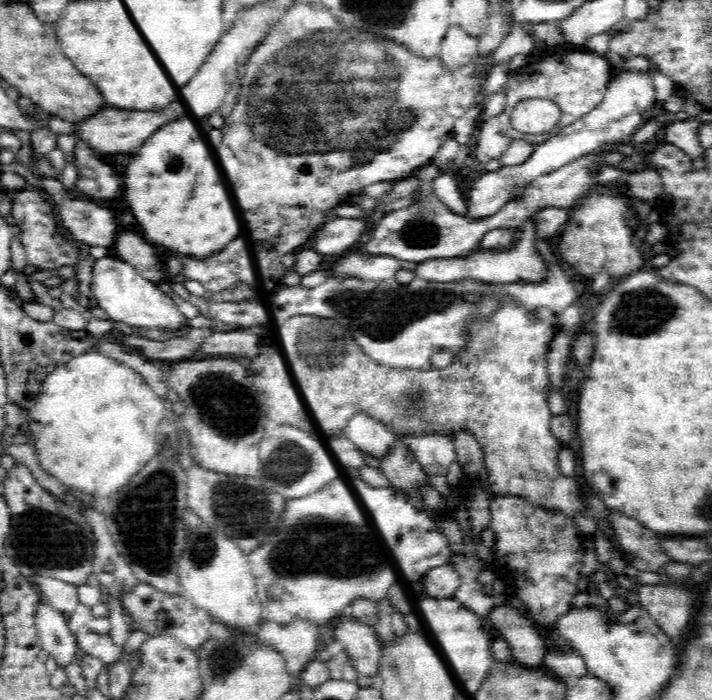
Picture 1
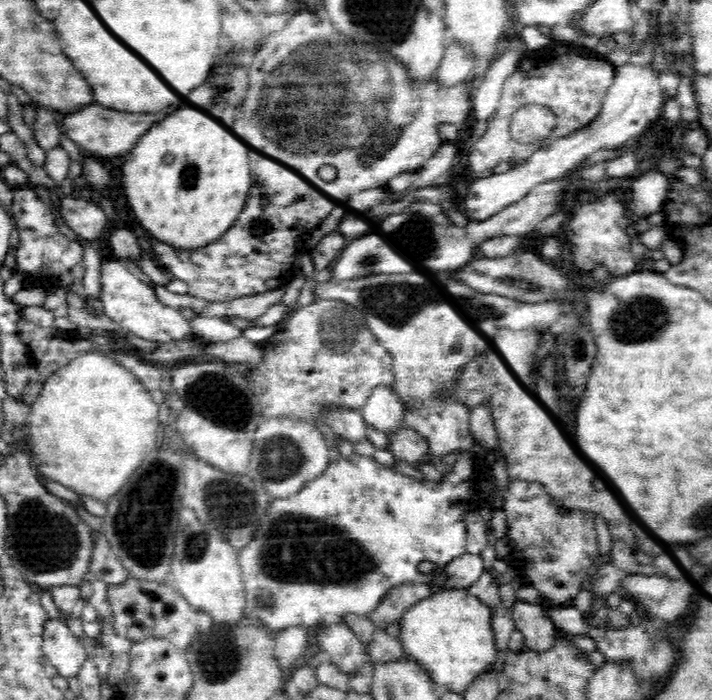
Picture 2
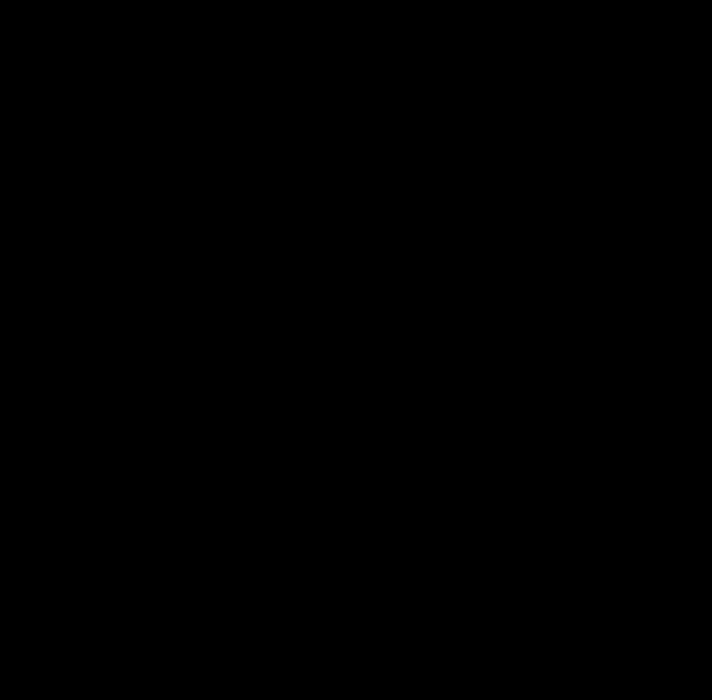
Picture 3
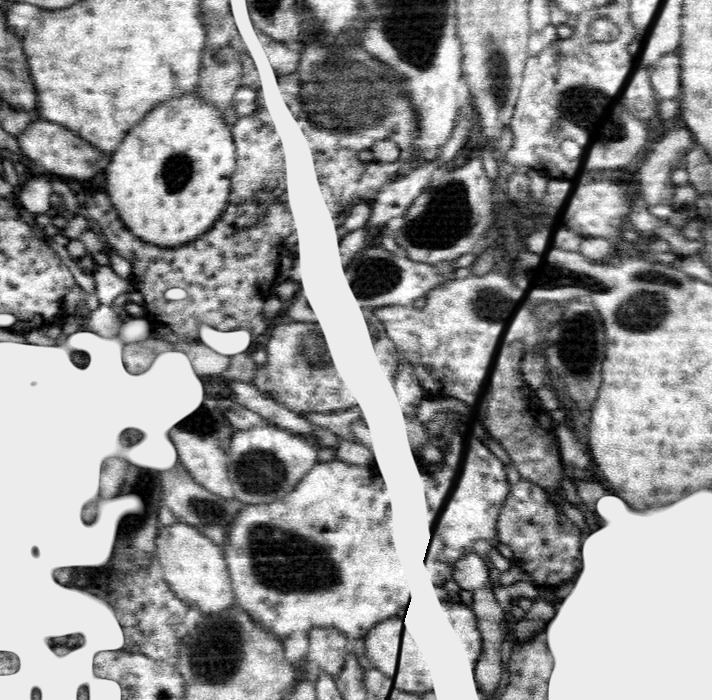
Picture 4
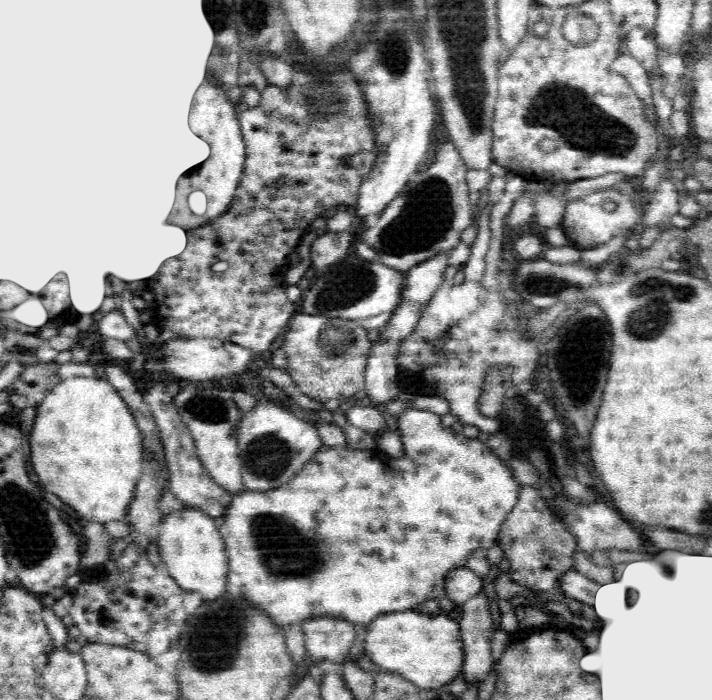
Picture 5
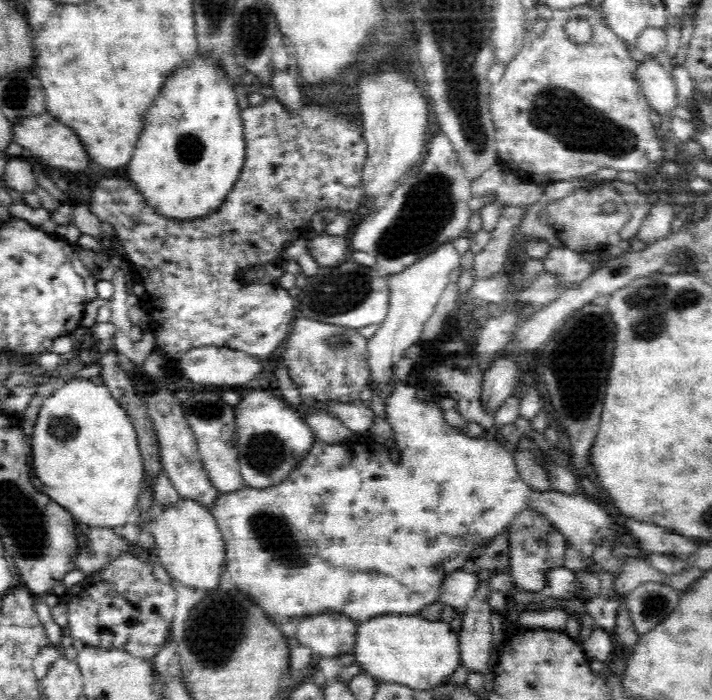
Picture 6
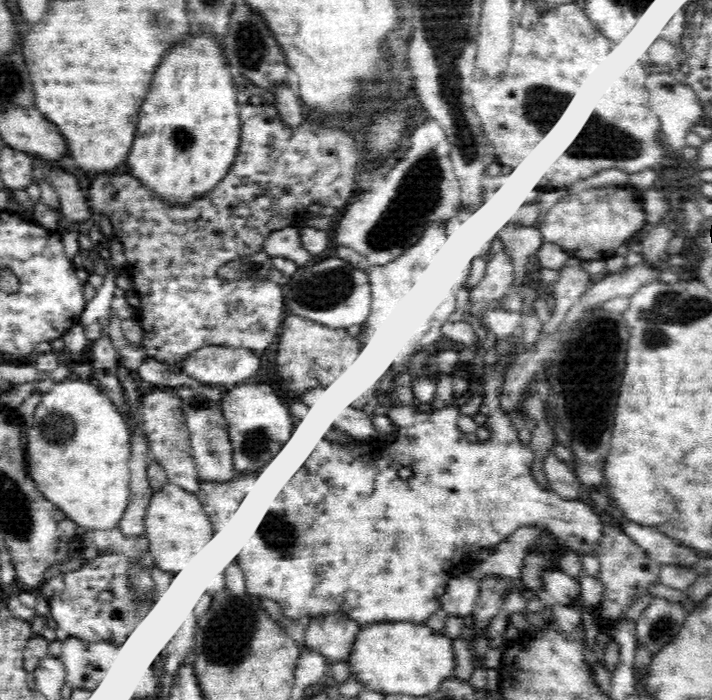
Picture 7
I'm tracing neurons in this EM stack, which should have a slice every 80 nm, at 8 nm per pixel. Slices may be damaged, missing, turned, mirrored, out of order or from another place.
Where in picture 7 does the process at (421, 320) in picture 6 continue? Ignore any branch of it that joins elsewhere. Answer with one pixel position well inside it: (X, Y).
(399, 289)

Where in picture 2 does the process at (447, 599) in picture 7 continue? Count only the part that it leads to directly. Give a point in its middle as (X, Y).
(468, 569)

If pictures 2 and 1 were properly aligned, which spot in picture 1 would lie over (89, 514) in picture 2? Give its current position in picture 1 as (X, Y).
(90, 515)

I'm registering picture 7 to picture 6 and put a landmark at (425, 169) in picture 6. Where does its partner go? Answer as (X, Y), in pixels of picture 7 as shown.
(416, 162)

